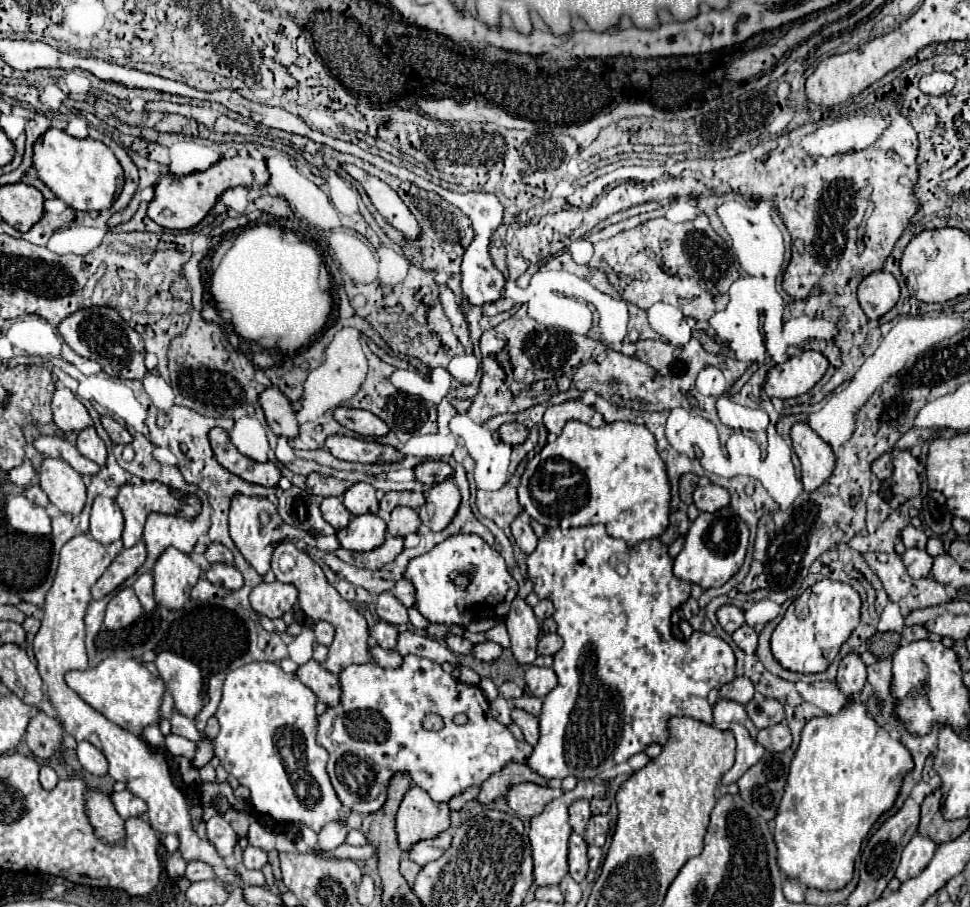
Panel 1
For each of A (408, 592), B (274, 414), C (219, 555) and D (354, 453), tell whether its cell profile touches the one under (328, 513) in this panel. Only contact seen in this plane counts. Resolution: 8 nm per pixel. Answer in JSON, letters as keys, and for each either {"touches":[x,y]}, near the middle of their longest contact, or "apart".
{"A":"apart","B":"apart","C":"apart","D":"apart"}

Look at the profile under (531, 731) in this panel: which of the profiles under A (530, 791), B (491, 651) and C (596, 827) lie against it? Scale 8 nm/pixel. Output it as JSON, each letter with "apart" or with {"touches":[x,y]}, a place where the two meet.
{"A":"apart","B":"apart","C":"apart"}

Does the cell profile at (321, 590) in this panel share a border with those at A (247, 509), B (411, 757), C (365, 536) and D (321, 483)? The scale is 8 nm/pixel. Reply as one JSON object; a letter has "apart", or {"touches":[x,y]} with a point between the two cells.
{"A":{"touches":[274,550]},"B":{"touches":[354,664]},"C":"apart","D":"apart"}

